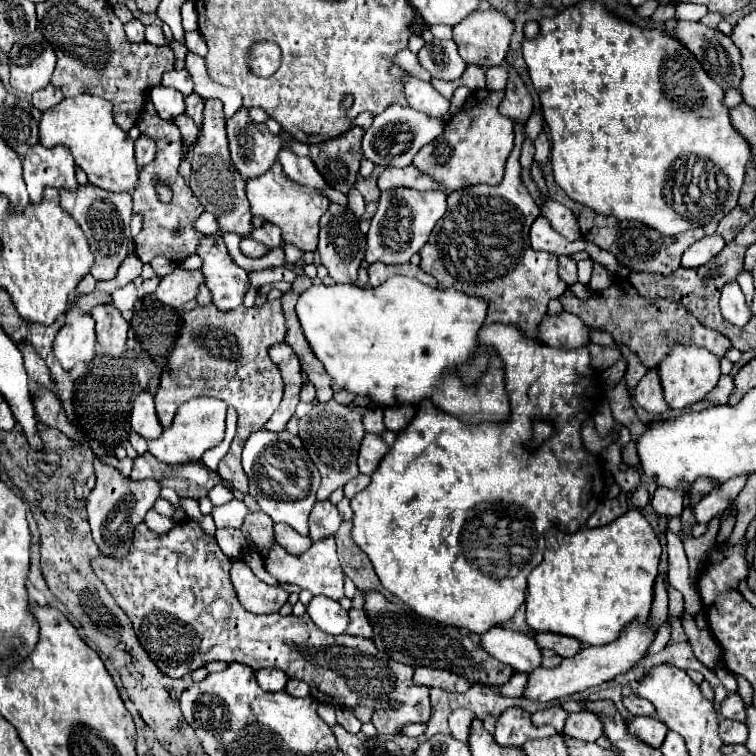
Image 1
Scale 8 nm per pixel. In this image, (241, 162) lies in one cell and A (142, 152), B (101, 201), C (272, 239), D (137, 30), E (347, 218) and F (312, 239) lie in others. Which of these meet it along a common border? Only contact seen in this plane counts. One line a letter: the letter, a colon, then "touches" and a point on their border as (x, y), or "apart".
A: apart
B: apart
C: apart
D: apart
E: apart
F: touches (263, 172)

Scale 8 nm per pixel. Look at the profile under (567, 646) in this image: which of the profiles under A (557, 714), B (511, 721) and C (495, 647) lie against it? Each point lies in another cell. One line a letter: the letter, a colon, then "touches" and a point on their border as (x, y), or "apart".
A: apart
B: apart
C: touches (535, 641)

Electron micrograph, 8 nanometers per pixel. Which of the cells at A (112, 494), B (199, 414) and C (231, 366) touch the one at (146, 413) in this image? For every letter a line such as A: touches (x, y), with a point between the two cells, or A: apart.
A: apart
B: touches (156, 437)
C: touches (156, 411)

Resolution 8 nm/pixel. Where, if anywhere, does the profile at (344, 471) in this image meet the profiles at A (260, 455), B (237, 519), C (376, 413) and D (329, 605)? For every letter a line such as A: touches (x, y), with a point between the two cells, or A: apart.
A: touches (312, 462)
B: apart
C: touches (362, 423)
D: apart

